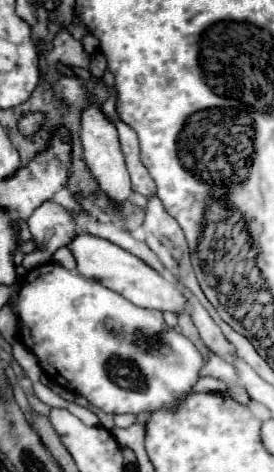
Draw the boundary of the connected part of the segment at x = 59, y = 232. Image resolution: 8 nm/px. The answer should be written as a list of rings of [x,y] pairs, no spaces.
[[[45,201],[41,207],[37,207],[27,219],[27,225],[33,235],[35,249],[31,253],[25,253],[25,269],[49,263],[53,259],[53,253],[59,247],[65,247],[77,235],[73,217],[65,207],[57,205],[55,201]]]

